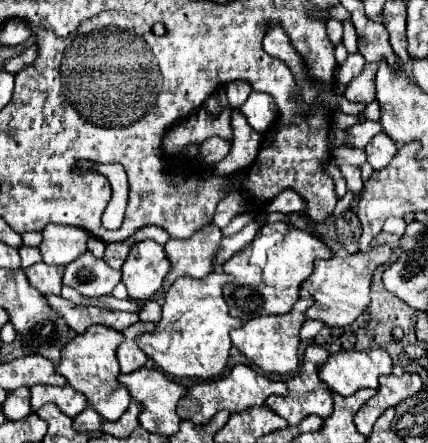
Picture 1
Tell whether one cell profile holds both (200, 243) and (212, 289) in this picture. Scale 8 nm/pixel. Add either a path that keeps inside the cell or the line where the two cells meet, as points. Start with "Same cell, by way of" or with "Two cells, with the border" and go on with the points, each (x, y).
Two cells, with the border (163, 295), (178, 277), (189, 275), (190, 277), (202, 278), (213, 270)

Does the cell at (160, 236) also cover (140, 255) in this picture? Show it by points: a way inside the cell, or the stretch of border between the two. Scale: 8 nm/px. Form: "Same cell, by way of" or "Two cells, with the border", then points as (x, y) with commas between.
Two cells, with the border (134, 242), (140, 242), (150, 238), (156, 241), (156, 243), (159, 243), (160, 245), (164, 246)

